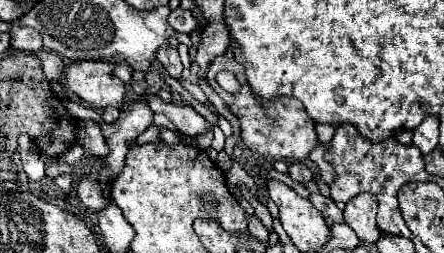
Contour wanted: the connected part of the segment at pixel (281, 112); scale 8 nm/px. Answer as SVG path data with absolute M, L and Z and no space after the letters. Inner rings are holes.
M231 47L227 49L225 55L215 57L215 61L209 65L207 81L219 93L219 97L227 103L227 107L233 111L233 115L239 119L239 123L241 123L241 143L245 147L261 153L263 157L275 157L275 159L285 159L285 161L293 161L293 163L307 163L309 161L309 153L317 145L317 133L315 133L313 121L305 113L303 105L297 99L291 99L291 97L265 101L265 99L257 97L255 93L251 93L251 87L245 79L245 69L235 61ZM219 71L231 71L237 77L237 81L241 83L241 89L237 93L223 91L215 81L215 75Z

